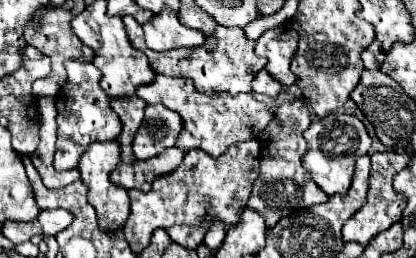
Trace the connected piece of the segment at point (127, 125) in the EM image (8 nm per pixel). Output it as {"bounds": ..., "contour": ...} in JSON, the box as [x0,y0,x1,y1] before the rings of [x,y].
{"bounds":[112,98,146,164],"contour":[[[134,98],[134,102],[112,102],[114,112],[120,114],[122,120],[122,134],[118,136],[118,144],[120,144],[120,160],[124,164],[132,164],[134,152],[132,152],[132,140],[136,130],[140,128],[142,120],[144,120],[144,108],[146,102],[142,102],[140,98]]]}

